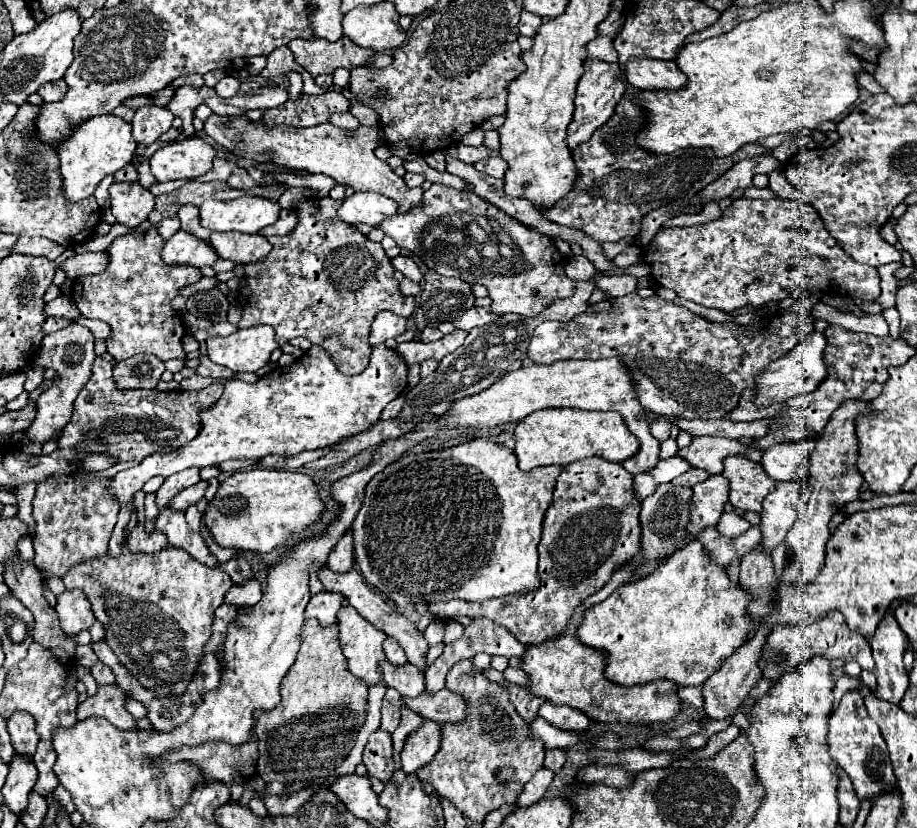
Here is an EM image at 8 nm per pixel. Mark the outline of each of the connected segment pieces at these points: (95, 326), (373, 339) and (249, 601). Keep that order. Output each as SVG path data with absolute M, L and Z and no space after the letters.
M79 317L77 319L77 323L79 325L83 325L83 327L87 327L97 339L107 339L109 337L109 325L105 323L105 321L97 321L97 319L85 319L85 317Z
M381 311L373 325L371 325L371 335L369 335L369 343L371 345L379 345L379 343L385 343L385 339L389 337L397 337L405 331L405 325L407 325L407 319L391 313L391 311Z
M251 579L241 587L233 585L231 591L225 595L225 603L237 605L237 607L243 607L243 605L253 607L259 599L261 599L261 585L257 579Z

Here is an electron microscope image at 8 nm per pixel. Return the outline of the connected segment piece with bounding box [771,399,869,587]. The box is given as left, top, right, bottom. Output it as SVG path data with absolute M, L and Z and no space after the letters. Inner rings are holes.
M853 399L843 403L827 423L825 431L821 433L819 441L813 445L811 453L811 475L805 485L805 491L801 495L801 505L799 505L799 519L795 527L789 531L785 541L775 549L773 557L773 567L775 575L781 583L785 585L811 585L815 577L823 569L825 561L825 543L829 541L829 529L827 523L835 515L835 511L849 503L859 499L863 477L855 467L857 461L857 435L855 435L855 417L859 413L867 413L869 403L861 399Z

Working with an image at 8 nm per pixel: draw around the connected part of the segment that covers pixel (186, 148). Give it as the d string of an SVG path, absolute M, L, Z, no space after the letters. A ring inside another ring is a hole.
M201 137L173 141L157 149L151 157L151 173L157 181L195 179L211 169L215 149Z

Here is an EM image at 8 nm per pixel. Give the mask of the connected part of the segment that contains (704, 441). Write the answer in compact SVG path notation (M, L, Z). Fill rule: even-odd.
M693 437L689 447L679 449L679 457L683 457L691 467L703 469L709 475L721 473L721 461L727 455L741 453L745 445L737 439L723 439L723 437Z

